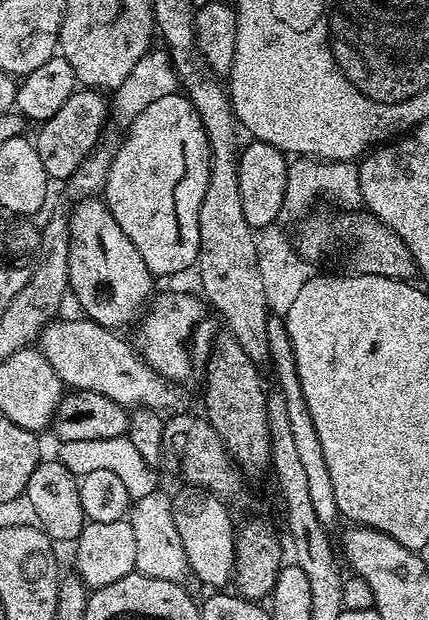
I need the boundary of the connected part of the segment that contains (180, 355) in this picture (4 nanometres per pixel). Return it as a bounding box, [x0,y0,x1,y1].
[134,291,206,385]

